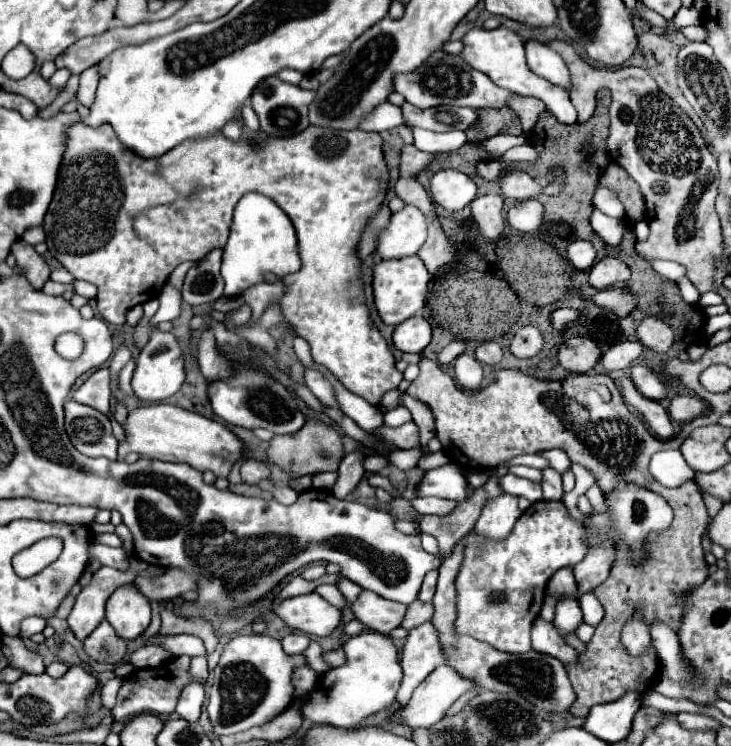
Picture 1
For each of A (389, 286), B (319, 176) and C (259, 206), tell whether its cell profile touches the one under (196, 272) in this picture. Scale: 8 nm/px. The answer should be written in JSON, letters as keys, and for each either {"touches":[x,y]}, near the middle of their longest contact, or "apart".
{"A":"apart","B":{"touches":[209,252]},"C":{"touches":[221,274]}}

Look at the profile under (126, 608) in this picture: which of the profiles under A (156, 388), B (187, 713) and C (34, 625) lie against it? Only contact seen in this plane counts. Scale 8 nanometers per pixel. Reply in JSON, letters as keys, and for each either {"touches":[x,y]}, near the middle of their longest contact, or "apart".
{"A":"apart","B":"apart","C":"apart"}

